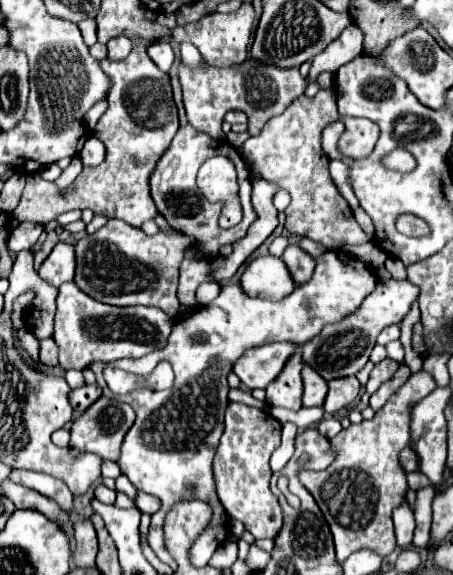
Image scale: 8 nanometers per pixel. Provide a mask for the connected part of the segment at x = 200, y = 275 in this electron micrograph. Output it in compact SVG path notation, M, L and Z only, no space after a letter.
M185 258L181 262L181 278L179 278L179 302L183 306L193 308L195 306L195 292L199 288L199 284L203 282L219 282L225 284L223 280L219 280L215 276L215 272L211 272L211 264L207 260L189 260Z

